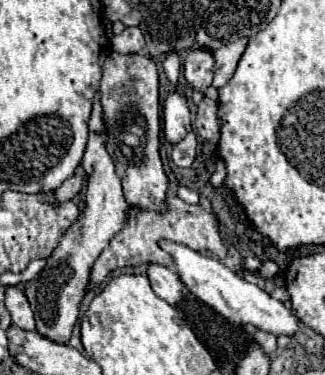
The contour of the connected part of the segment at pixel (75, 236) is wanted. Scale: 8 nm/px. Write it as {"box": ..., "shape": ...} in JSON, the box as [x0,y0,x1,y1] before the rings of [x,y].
{"box":[26,92,128,344],"shape":[[[100,92],[94,94],[94,108],[90,118],[90,138],[88,146],[82,158],[82,168],[88,176],[86,186],[86,210],[84,214],[70,226],[70,230],[64,234],[56,250],[50,254],[46,268],[26,282],[26,296],[30,300],[30,306],[36,316],[36,330],[54,340],[66,344],[70,340],[72,328],[78,320],[78,310],[82,304],[82,298],[86,294],[86,286],[90,280],[90,270],[94,264],[94,258],[108,246],[110,238],[118,234],[126,222],[128,216],[128,202],[122,194],[122,182],[116,174],[116,166],[106,152],[106,126],[102,118],[102,106],[100,106]]]}

